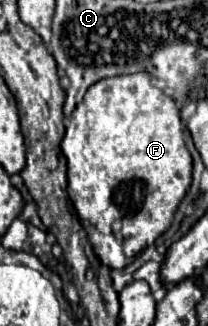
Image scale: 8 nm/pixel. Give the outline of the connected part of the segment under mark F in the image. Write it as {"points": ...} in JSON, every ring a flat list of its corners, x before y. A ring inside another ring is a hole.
{"points":[[146,73,108,77,94,83,82,103,78,103,74,113,66,119,62,153,68,161,68,195,94,253,110,269,130,265,150,241,156,241,156,237,170,227,174,211,192,181,192,157,184,145,180,109,162,89,152,85],[116,219,122,221,118,233,112,231]]}

